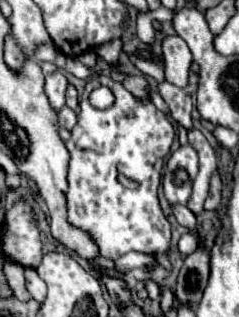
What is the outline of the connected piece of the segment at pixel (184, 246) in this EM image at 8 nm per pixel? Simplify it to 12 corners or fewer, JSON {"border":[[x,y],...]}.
{"border":[[191,233],[182,235],[178,249],[184,255],[191,254],[205,243],[196,241]]}

